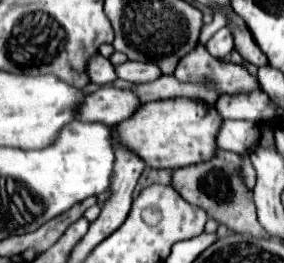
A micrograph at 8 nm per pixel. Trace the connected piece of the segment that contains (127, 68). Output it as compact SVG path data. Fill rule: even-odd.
M126 60L124 64L116 66L116 76L120 80L126 82L136 82L136 84L144 84L144 82L152 82L160 76L160 68L156 64L144 64L144 62L130 62Z

